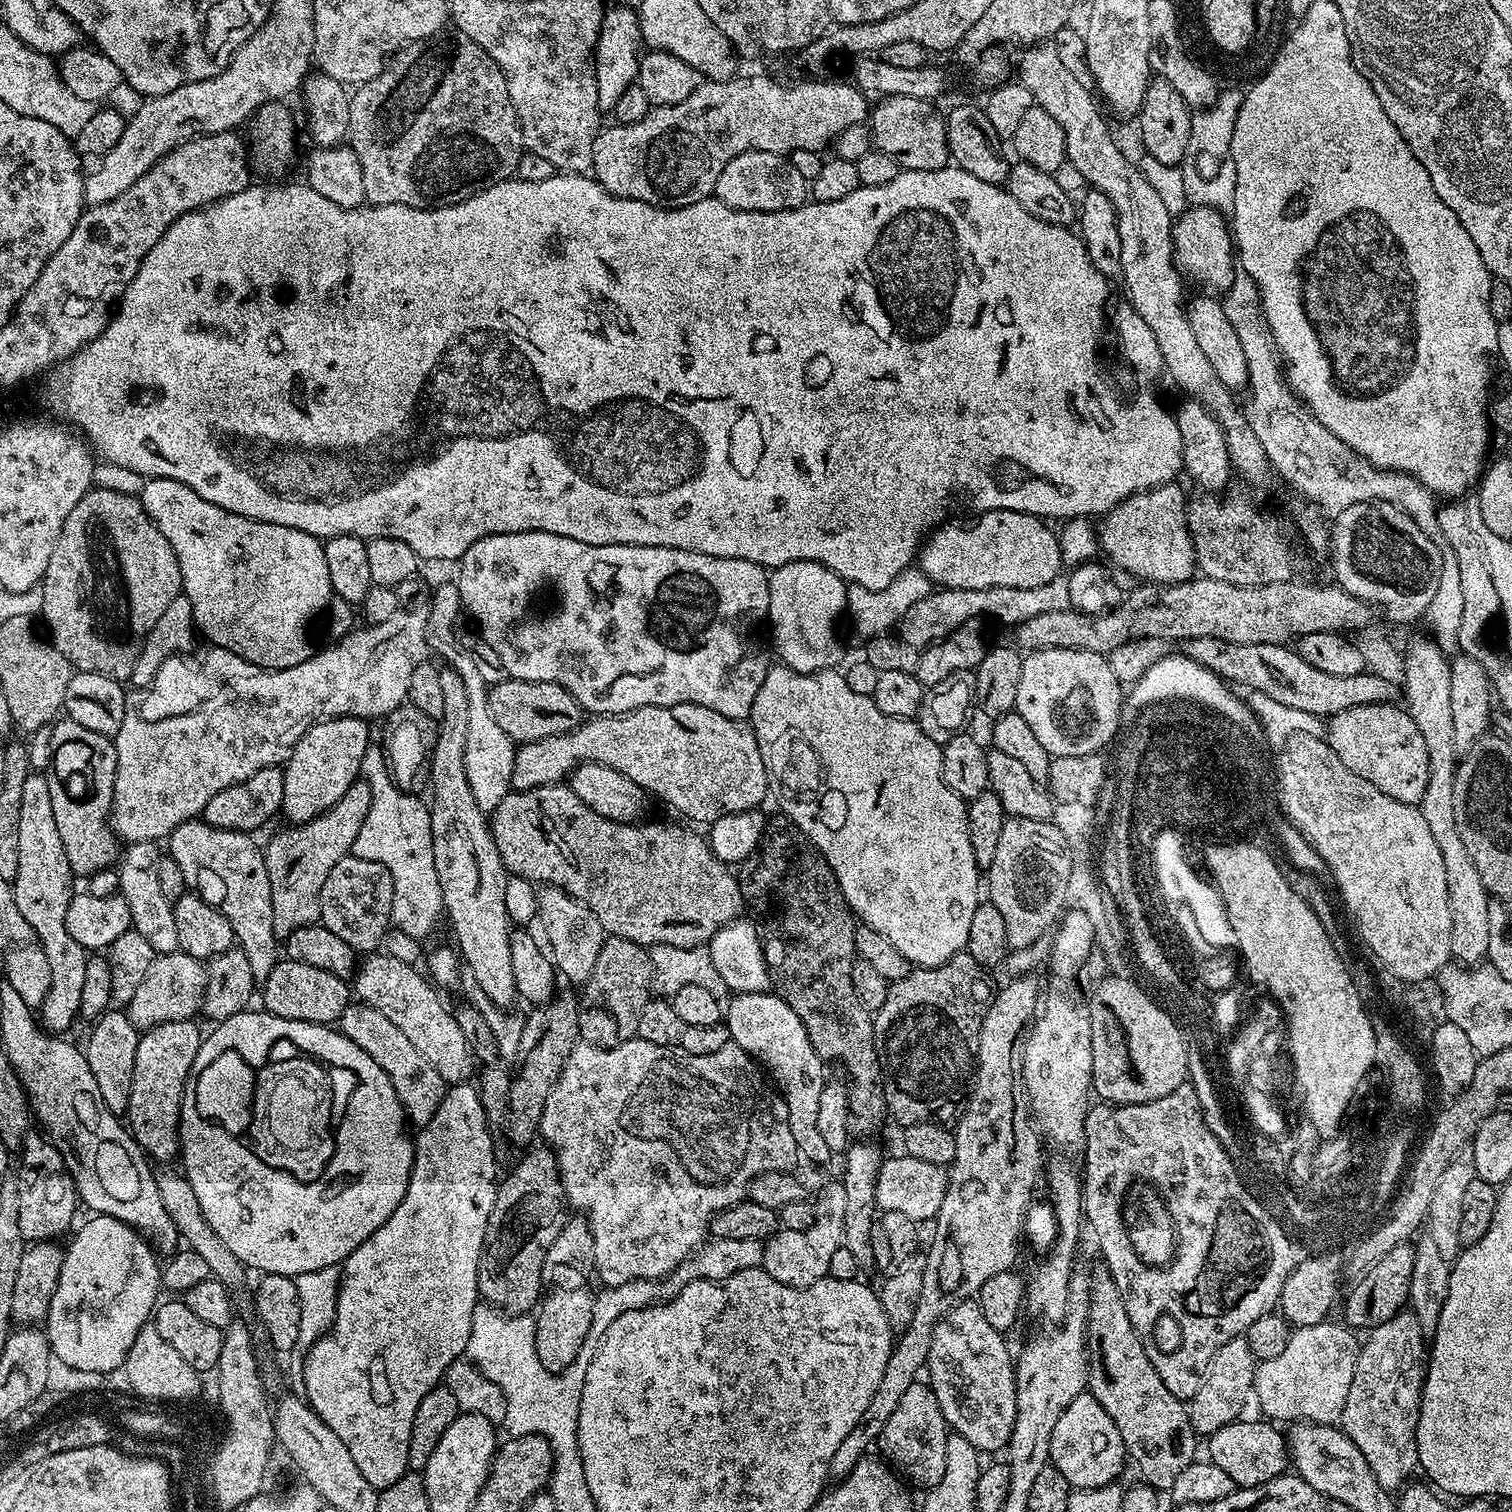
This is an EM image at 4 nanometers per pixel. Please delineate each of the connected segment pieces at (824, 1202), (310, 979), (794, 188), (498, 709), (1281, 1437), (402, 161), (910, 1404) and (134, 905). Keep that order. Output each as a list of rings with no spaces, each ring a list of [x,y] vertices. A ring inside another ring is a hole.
[[[839,1179],[820,1188],[816,1196],[816,1217],[809,1228],[784,1228],[772,1233],[763,1241],[762,1267],[770,1278],[791,1288],[805,1288],[828,1275],[830,1254],[844,1242],[844,1215],[846,1214],[846,1190]],[[784,1228],[784,1229],[783,1229]]]
[[[287,958],[277,960],[274,970],[270,970],[270,978],[262,981],[262,988],[263,1011],[294,1022],[335,1025],[350,1003],[349,981],[330,974],[330,970],[318,970],[318,966],[306,966],[306,962]]]
[[[750,151],[738,154],[738,158],[734,158],[725,166],[716,183],[714,196],[734,210],[777,212],[801,208],[809,199],[810,184],[802,178],[802,174],[798,174],[798,170],[794,170],[787,155]]]
[[[506,678],[502,682],[491,685],[488,689],[486,703],[490,706],[490,714],[494,714],[498,726],[506,730],[506,734],[517,745],[529,744],[542,738],[550,738],[558,734],[572,732],[585,719],[586,713],[580,703],[564,688],[556,683],[540,683],[533,680],[514,680]]]
[[[1241,1418],[1232,1424],[1222,1426],[1206,1440],[1206,1444],[1208,1444],[1207,1459],[1211,1460],[1214,1466],[1219,1466],[1226,1474],[1230,1474],[1233,1482],[1242,1488],[1258,1486],[1270,1478],[1285,1475],[1290,1464],[1285,1433],[1276,1429],[1279,1427],[1273,1426],[1263,1419],[1260,1420]]]
[[[445,30],[425,40],[416,40],[406,44],[388,57],[384,69],[370,82],[359,85],[350,96],[350,126],[347,143],[358,154],[362,162],[362,182],[366,186],[365,201],[372,206],[403,206],[405,208],[451,208],[458,202],[470,200],[480,192],[487,192],[490,186],[505,183],[515,173],[518,162],[525,154],[524,139],[518,122],[518,114],[510,102],[510,90],[506,90],[506,78],[502,70],[466,34],[455,30]]]
[[[917,1382],[902,1394],[898,1410],[894,1410],[894,1414],[890,1414],[886,1421],[886,1426],[882,1426],[878,1448],[884,1451],[883,1459],[901,1477],[909,1481],[912,1479],[914,1483],[921,1484],[921,1489],[927,1490],[942,1482],[946,1472],[946,1442],[949,1435],[950,1429],[938,1406],[938,1398],[934,1398],[927,1383]]]
[[[143,840],[137,844],[128,844],[123,849],[122,859],[118,864],[120,874],[119,895],[130,906],[132,928],[146,942],[150,942],[152,949],[161,956],[177,951],[180,947],[178,942],[178,925],[174,922],[173,901],[162,894],[162,882],[158,879],[158,866],[162,859],[161,845],[154,840]]]

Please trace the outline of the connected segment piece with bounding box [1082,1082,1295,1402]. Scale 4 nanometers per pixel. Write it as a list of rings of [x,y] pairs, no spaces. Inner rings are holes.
[[[1189,1082],[1178,1086],[1178,1090],[1145,1104],[1093,1103],[1088,1109],[1086,1122],[1084,1123],[1083,1156],[1082,1198],[1084,1199],[1084,1219],[1087,1227],[1089,1229],[1092,1227],[1092,1232],[1096,1235],[1096,1244],[1100,1247],[1101,1254],[1104,1255],[1101,1256],[1103,1263],[1107,1264],[1108,1270],[1122,1294],[1126,1314],[1130,1314],[1130,1322],[1134,1326],[1138,1338],[1142,1342],[1150,1362],[1154,1362],[1154,1370],[1158,1370],[1158,1378],[1162,1378],[1162,1382],[1166,1382],[1166,1390],[1170,1390],[1170,1394],[1174,1394],[1179,1400],[1191,1401],[1193,1394],[1198,1390],[1198,1386],[1206,1374],[1210,1358],[1214,1358],[1218,1346],[1226,1346],[1226,1342],[1230,1342],[1230,1338],[1235,1336],[1244,1336],[1248,1327],[1254,1322],[1258,1322],[1258,1318],[1262,1318],[1262,1314],[1273,1311],[1279,1305],[1282,1288],[1295,1265],[1295,1251],[1288,1249],[1288,1244],[1285,1244],[1280,1229],[1276,1228],[1276,1224],[1273,1224],[1272,1220],[1260,1211],[1260,1207],[1257,1207],[1257,1204],[1245,1195],[1243,1188],[1241,1188],[1242,1180],[1235,1173],[1230,1156],[1218,1138],[1210,1132],[1210,1127],[1206,1126],[1206,1118],[1203,1117],[1202,1106],[1199,1105],[1195,1086]],[[1135,1180],[1153,1180],[1157,1184],[1153,1185],[1158,1189],[1164,1203],[1168,1205],[1168,1212],[1172,1215],[1178,1229],[1176,1254],[1163,1266],[1148,1264],[1142,1258],[1138,1258],[1128,1237],[1128,1225],[1122,1215],[1122,1209],[1125,1207],[1126,1197],[1129,1195],[1128,1187]]]

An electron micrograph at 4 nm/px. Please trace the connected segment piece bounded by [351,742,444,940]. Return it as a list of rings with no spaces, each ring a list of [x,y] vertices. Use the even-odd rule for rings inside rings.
[[[369,743],[366,754],[362,758],[360,771],[363,779],[367,780],[370,786],[372,801],[370,802],[370,810],[366,814],[366,822],[362,822],[362,830],[358,830],[358,838],[354,842],[351,855],[358,858],[370,858],[372,862],[382,862],[382,866],[386,866],[386,870],[390,870],[390,876],[394,878],[394,906],[392,907],[391,927],[395,931],[397,928],[402,935],[409,936],[412,940],[420,940],[423,936],[431,934],[432,927],[439,920],[442,920],[444,912],[442,890],[438,886],[438,870],[434,870],[434,846],[430,834],[429,805],[425,801],[423,804],[416,797],[419,795],[413,794],[403,787],[400,789],[392,781],[391,774],[393,775],[393,773],[390,771],[390,761],[385,749],[379,743]]]

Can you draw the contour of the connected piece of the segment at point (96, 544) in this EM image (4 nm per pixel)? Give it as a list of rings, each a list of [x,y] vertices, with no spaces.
[[[93,486],[88,489],[87,494],[82,498],[82,502],[78,502],[78,506],[74,506],[74,510],[70,510],[66,522],[62,522],[62,534],[58,534],[58,542],[54,545],[54,554],[50,557],[50,563],[46,565],[46,574],[38,588],[42,594],[40,612],[42,617],[44,616],[44,624],[48,627],[49,632],[47,632],[47,635],[50,637],[52,644],[72,663],[75,671],[106,674],[106,678],[114,678],[124,682],[131,677],[136,655],[139,654],[140,647],[143,646],[150,630],[154,630],[154,622],[158,622],[158,618],[162,618],[166,606],[170,606],[174,593],[178,586],[183,585],[183,582],[178,558],[174,554],[170,542],[166,542],[166,534],[162,534],[162,530],[158,530],[158,526],[150,518],[150,514],[146,514],[144,504],[140,501],[139,496],[131,496],[118,490],[106,490]]]

